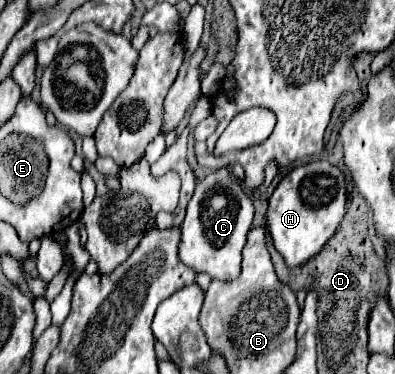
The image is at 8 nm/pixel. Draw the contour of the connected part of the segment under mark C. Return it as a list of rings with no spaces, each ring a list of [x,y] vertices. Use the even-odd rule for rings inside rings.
[[[221,168],[197,180],[195,194],[189,200],[187,216],[183,220],[181,260],[195,272],[205,272],[217,280],[235,280],[241,272],[241,250],[247,232],[251,230],[253,202],[243,192],[241,182],[231,168]]]

